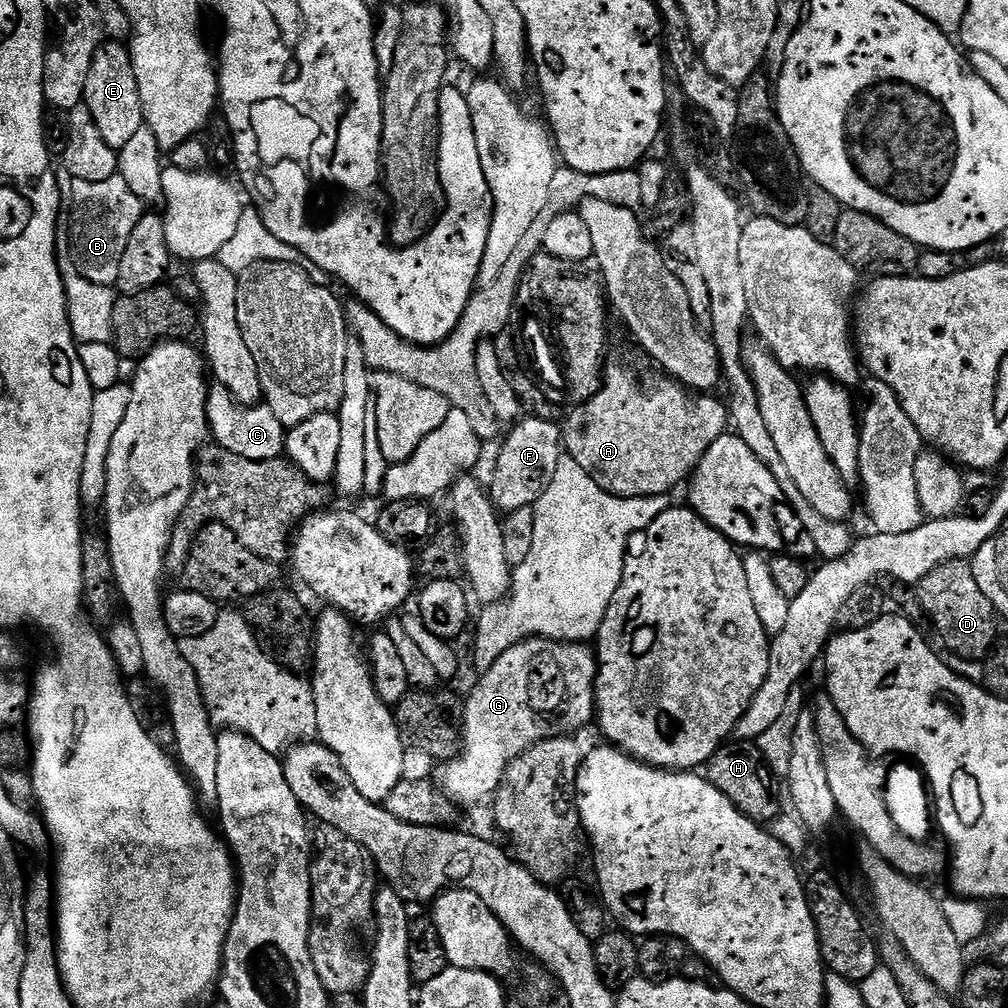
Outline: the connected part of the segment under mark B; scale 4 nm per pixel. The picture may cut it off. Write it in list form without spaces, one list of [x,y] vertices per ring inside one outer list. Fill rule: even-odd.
[[[117,173],[114,178],[106,178],[105,182],[82,182],[73,180],[71,188],[66,192],[66,224],[68,220],[68,248],[66,254],[74,262],[78,274],[82,278],[90,278],[90,282],[111,288],[118,282],[118,265],[122,262],[122,254],[126,250],[126,242],[130,242],[130,233],[134,226],[144,217],[146,205],[126,186],[126,178]]]

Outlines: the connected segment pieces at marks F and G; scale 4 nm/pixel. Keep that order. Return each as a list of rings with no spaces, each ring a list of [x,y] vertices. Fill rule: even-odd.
[[[525,415],[512,430],[500,445],[497,473],[490,487],[492,505],[500,514],[531,509],[546,486],[550,486],[550,478],[554,478],[554,470],[558,470],[562,455],[562,428],[555,420]]]
[[[529,638],[522,643],[514,645],[494,666],[490,666],[488,672],[479,677],[480,681],[472,688],[472,693],[465,697],[461,709],[461,747],[451,760],[443,765],[438,772],[438,787],[453,805],[474,807],[476,804],[491,799],[496,789],[500,787],[500,781],[504,778],[504,772],[508,765],[521,756],[528,747],[540,740],[548,740],[552,736],[572,734],[575,728],[584,728],[594,720],[596,711],[596,669],[598,661],[596,653],[584,642],[553,642],[543,638]],[[544,668],[549,672],[548,680],[552,683],[552,692],[556,695],[556,712],[549,716],[543,716],[536,712],[532,704],[531,684],[532,672],[540,676]]]

